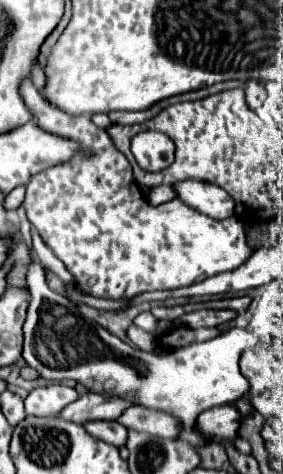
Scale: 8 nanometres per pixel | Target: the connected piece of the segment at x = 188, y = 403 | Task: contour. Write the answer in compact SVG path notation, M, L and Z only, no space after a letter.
M23 203L16 213L20 219L22 238L32 256L26 271L26 285L32 293L32 299L28 307L28 319L24 323L24 363L36 369L40 375L44 375L44 379L74 379L94 393L118 393L128 399L134 399L138 405L172 413L184 427L180 439L188 441L192 447L210 445L208 441L200 439L200 435L194 435L190 427L202 411L218 405L236 403L250 393L250 383L240 373L238 361L246 349L258 345L258 337L246 329L234 327L210 341L192 343L168 355L152 355L134 349L132 345L120 341L116 335L112 335L98 323L84 319L78 313L76 305L72 305L72 301L68 301L64 295L54 293L46 285L44 269L38 257L34 255L31 225Z

